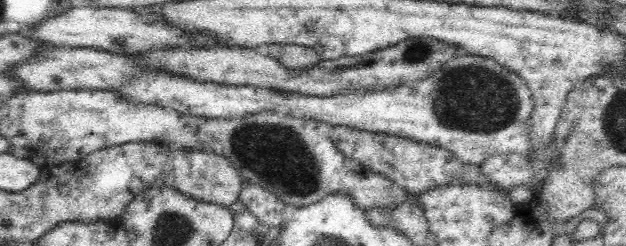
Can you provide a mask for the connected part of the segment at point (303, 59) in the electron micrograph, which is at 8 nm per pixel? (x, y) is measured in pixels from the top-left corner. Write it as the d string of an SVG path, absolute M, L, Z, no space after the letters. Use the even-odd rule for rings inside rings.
M270 44L264 48L264 52L292 70L310 69L322 61L316 51L300 45Z

